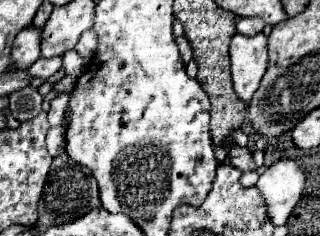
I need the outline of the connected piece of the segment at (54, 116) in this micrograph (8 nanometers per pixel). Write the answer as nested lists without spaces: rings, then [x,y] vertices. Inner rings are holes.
[[[60,94],[58,98],[52,100],[50,112],[48,112],[48,122],[50,122],[50,126],[58,126],[58,124],[62,124],[66,104],[68,104],[68,94]]]

